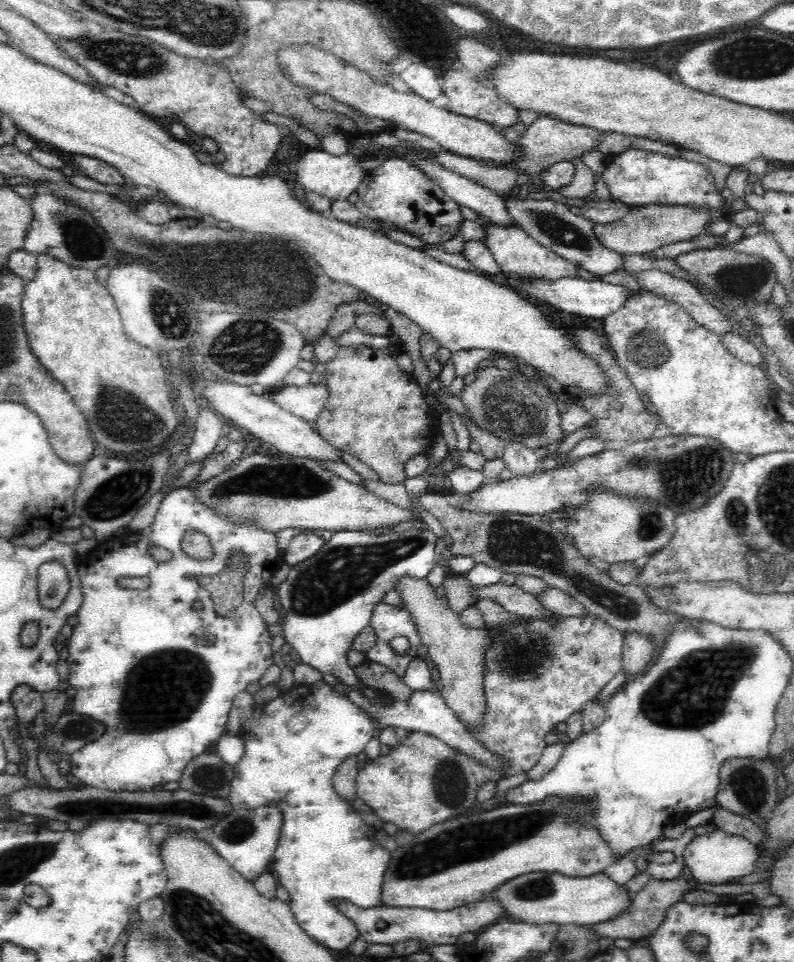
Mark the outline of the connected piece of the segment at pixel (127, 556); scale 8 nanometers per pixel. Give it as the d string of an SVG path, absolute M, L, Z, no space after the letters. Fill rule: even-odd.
M178 487L170 491L161 501L160 506L155 515L154 522L145 530L138 533L123 531L119 533L110 542L105 542L96 547L85 555L79 562L79 579L80 586L83 589L82 604L78 612L78 624L74 626L71 637L68 640L67 649L64 657L69 664L70 678L67 681L71 692L71 705L76 713L82 713L90 716L96 721L100 721L106 725L106 730L100 738L94 740L90 744L86 744L80 750L73 752L69 756L70 761L70 777L78 778L80 784L84 787L94 787L98 789L108 789L112 791L152 791L154 786L180 780L181 773L186 768L186 765L197 756L208 752L208 748L212 747L217 740L225 734L226 723L228 722L229 710L232 706L234 698L239 692L245 691L250 682L258 682L266 672L266 668L273 664L272 659L272 636L268 633L267 624L262 620L262 616L256 612L254 608L254 600L258 596L258 590L262 586L270 585L271 578L274 576L278 566L284 563L283 551L276 548L278 546L278 538L271 530L264 530L263 526L258 524L258 518L246 517L243 519L235 519L224 517L214 506L204 504L203 501L195 495L190 488ZM191 531L196 531L208 537L210 545L212 545L213 555L209 559L194 559L182 550L182 538ZM150 545L156 545L170 550L172 558L167 562L157 562L148 553L147 548ZM234 552L241 552L245 556L247 562L247 571L243 578L243 594L242 604L230 612L229 615L220 616L215 611L213 604L214 597L200 587L198 580L202 576L216 576L220 574L228 560L234 556ZM146 577L149 578L149 587L144 590L134 590L130 588L120 587L118 578ZM194 602L201 602L201 609L194 609Z

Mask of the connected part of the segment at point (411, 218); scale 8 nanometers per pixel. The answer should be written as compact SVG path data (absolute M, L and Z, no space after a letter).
M384 158L381 165L366 172L357 188L356 208L377 222L392 221L407 235L418 237L431 245L440 245L456 237L464 217L460 205L448 197L438 183L434 183L418 165L404 158Z

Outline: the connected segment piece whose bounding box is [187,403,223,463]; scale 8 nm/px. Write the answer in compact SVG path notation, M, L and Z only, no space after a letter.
M202 403L195 427L194 442L187 448L192 463L199 462L212 453L221 436L223 423L213 409Z

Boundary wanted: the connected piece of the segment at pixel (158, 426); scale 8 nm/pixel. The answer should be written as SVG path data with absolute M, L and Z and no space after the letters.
M49 254L38 255L36 276L25 284L21 311L33 355L72 397L99 448L132 454L160 446L170 438L170 434L174 434L178 418L170 402L170 388L173 386L166 386L169 373L163 355L140 346L126 336L116 303L104 284L98 283L94 271L74 268Z

